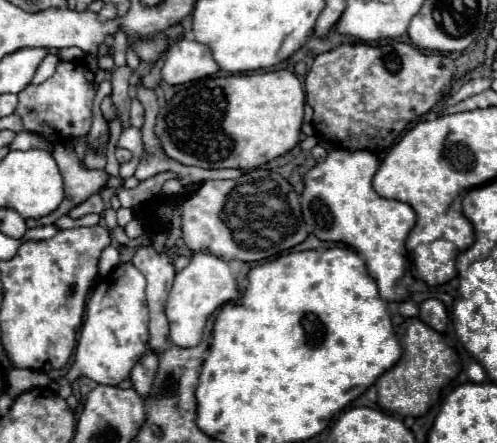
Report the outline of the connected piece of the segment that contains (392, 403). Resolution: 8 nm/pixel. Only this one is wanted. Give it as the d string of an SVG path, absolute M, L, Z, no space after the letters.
M408 318L396 334L402 342L404 356L394 368L390 368L378 378L378 406L390 414L418 418L424 416L430 410L430 406L440 398L442 386L446 386L458 376L460 360L458 354L444 342L442 334L432 330L418 318Z

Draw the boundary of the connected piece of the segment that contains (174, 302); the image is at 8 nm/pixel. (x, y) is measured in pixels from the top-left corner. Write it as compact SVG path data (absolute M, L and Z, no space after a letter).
M208 252L194 254L190 264L182 272L176 274L172 290L168 294L166 316L170 322L170 342L180 348L198 346L202 340L202 332L204 332L208 316L222 304L236 298L238 298L238 286L228 262Z

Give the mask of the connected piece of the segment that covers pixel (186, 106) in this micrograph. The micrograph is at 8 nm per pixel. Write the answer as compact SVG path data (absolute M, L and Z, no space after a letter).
M288 70L226 78L202 78L180 86L156 116L156 136L164 154L184 166L254 170L300 142L304 88Z

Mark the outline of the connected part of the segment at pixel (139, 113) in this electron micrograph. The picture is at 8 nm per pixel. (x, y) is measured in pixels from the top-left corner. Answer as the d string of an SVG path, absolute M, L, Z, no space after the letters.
M132 100L132 110L130 110L130 124L140 128L144 124L144 106L140 104L140 100Z

